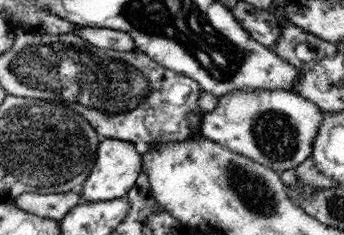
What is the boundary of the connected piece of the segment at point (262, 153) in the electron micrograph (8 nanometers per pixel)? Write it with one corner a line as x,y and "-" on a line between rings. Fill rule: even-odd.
238,89
217,97
216,107
199,118
198,131
218,145
281,173
310,157
322,113
314,102
292,91

